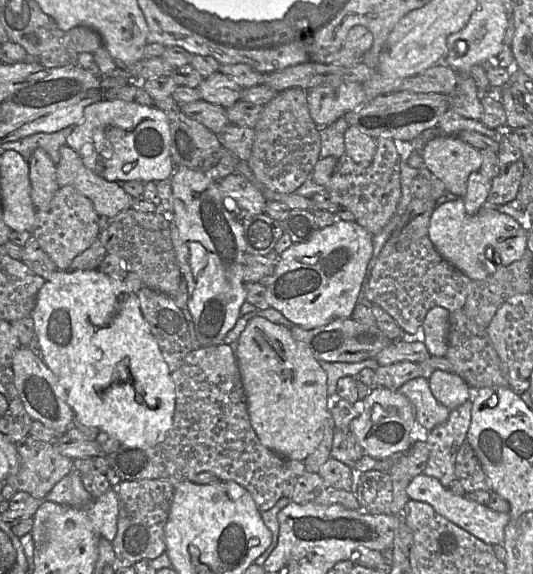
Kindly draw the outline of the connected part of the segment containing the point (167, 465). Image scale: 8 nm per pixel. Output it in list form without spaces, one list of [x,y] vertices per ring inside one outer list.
[[[230,344],[202,346],[190,351],[171,377],[175,385],[175,411],[172,426],[161,443],[150,448],[120,445],[115,452],[104,454],[96,440],[90,440],[77,428],[70,427],[55,446],[62,455],[71,459],[106,456],[110,468],[122,481],[157,479],[176,486],[183,481],[192,482],[201,472],[210,472],[221,481],[234,481],[248,490],[260,512],[271,509],[283,497],[284,482],[303,475],[305,466],[302,461],[277,455],[260,442],[250,423],[237,360]]]

